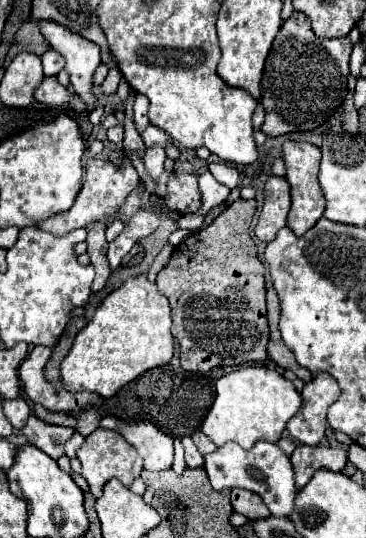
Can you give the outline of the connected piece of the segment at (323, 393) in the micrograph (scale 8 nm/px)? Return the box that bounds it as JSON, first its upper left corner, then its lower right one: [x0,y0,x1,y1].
[286,373,340,445]

